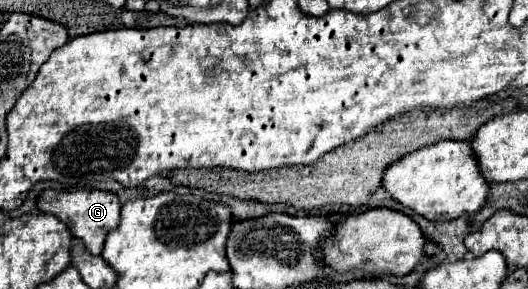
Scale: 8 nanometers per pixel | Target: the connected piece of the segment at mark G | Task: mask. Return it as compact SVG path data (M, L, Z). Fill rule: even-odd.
M44 190L38 196L38 210L46 214L58 216L70 230L70 234L84 242L90 254L100 254L104 246L106 234L118 226L120 222L120 202L118 196L112 192L102 190L72 190L72 192L58 192L58 190Z

